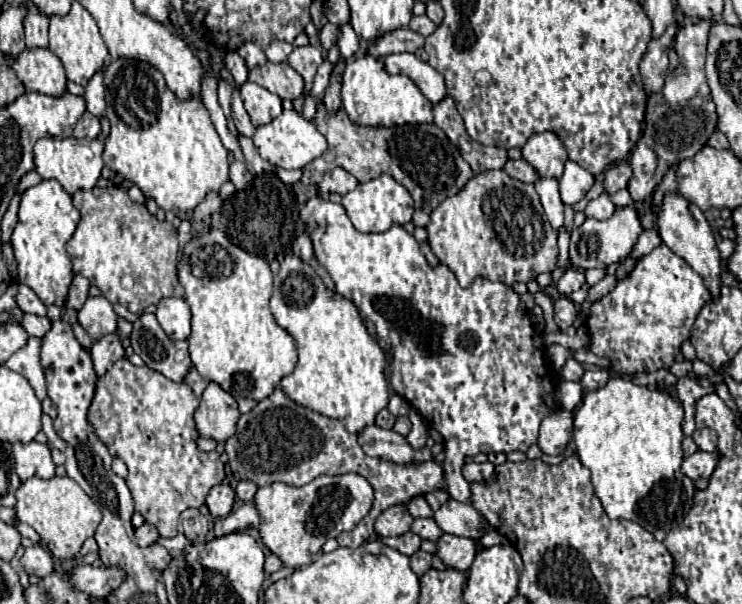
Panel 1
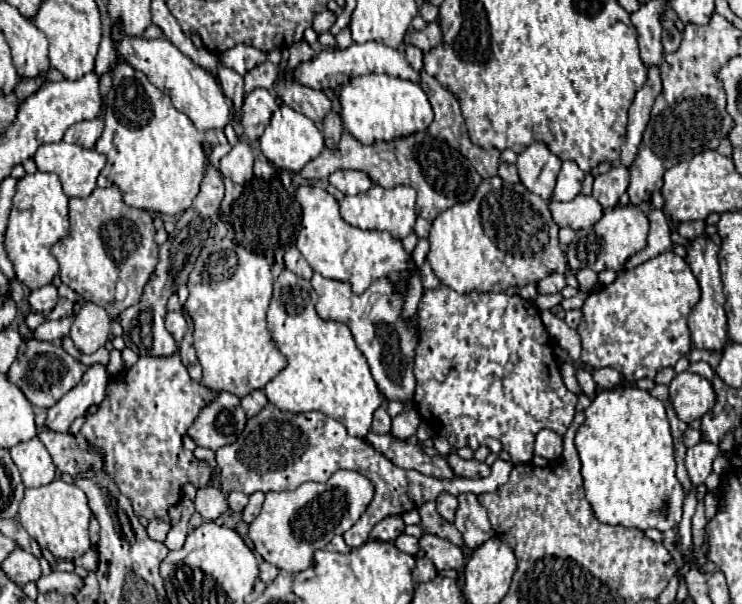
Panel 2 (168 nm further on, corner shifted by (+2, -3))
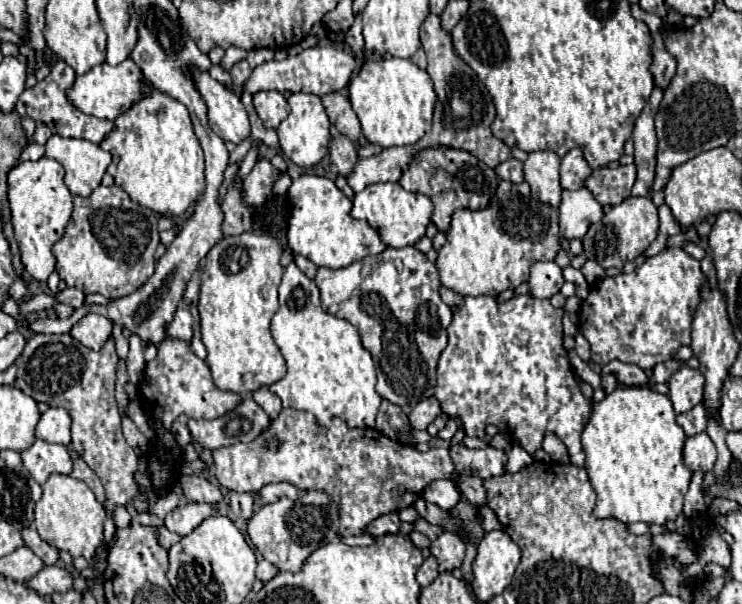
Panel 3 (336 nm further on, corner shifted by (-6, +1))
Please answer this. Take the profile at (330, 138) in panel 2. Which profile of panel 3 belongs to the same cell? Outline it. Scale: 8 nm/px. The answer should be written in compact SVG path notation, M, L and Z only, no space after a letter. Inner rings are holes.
M338 134L330 144L330 170L334 174L348 176L356 160L358 160L358 154L352 140L348 140L348 136L344 134Z

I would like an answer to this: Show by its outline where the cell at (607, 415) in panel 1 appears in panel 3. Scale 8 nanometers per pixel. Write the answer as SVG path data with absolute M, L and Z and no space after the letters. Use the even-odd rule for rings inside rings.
M618 386L606 394L604 400L592 406L592 416L582 434L582 448L586 452L586 472L596 492L596 518L616 518L620 522L666 524L682 514L682 502L688 492L692 470L684 464L682 448L686 434L676 422L670 398L648 386Z

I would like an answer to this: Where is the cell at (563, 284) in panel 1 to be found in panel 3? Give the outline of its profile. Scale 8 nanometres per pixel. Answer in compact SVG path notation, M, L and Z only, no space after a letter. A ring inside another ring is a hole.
M536 262L530 268L530 294L536 298L552 298L564 282L562 268L556 262Z

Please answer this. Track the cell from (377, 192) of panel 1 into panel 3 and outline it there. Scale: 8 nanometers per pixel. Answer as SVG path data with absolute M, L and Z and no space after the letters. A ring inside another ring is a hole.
M398 182L370 184L362 192L358 192L352 200L352 218L366 220L370 226L378 228L382 240L394 248L414 246L414 242L424 236L430 216L432 216L432 202L428 200L428 196L418 192L408 192Z

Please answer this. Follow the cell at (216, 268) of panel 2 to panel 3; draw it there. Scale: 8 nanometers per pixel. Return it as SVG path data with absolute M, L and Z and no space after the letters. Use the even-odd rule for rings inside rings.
M254 232L222 238L206 256L202 268L198 312L200 312L202 342L208 350L206 364L212 366L212 378L220 390L246 394L258 390L260 386L270 386L286 374L284 356L270 334L270 320L278 308L278 286L284 274L284 268L280 263L281 256L282 246L278 244L276 238Z

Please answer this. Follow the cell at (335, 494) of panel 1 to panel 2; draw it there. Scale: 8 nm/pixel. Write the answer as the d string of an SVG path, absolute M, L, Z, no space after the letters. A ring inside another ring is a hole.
M338 470L324 484L304 482L294 492L268 492L260 514L250 524L248 536L254 542L256 554L260 554L268 564L272 564L284 572L302 572L304 568L310 566L314 550L324 548L336 534L344 534L362 516L362 512L368 508L372 496L374 496L372 482L352 470Z

